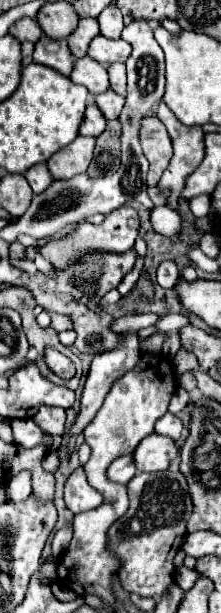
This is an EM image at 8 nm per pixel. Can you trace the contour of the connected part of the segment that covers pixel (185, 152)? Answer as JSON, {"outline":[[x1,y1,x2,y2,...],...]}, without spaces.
{"outline":[[161,102,159,104,159,120,165,124,171,140,173,140,173,158,169,162,169,168,163,172,161,182,157,188,165,190,171,188,171,196,167,198,167,206,177,210,179,208,179,196,183,190,183,176,189,176,197,164,203,160,205,144,203,144,203,130,199,126,185,126,181,124,175,114]]}

